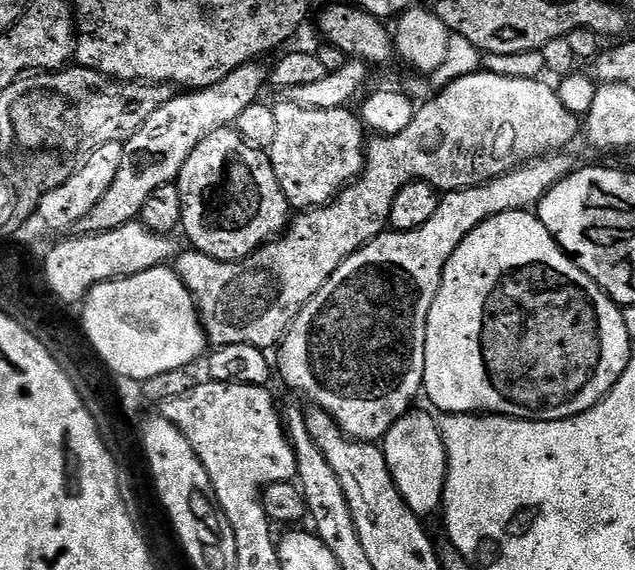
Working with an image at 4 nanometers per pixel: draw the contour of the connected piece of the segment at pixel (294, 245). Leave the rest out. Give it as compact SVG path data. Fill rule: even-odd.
M483 68L475 71L472 75L462 75L454 82L450 82L442 89L439 89L429 100L423 101L415 109L412 124L408 124L408 128L404 128L404 132L374 136L369 139L366 148L366 168L362 171L362 176L357 182L350 183L334 201L326 203L325 206L316 206L301 211L287 225L283 233L259 246L258 251L251 254L250 257L243 258L240 262L221 262L212 256L201 254L200 251L193 248L186 249L187 251L184 254L179 253L176 258L176 269L178 275L182 277L182 283L189 288L190 294L198 306L198 316L202 320L202 329L206 331L207 343L214 348L227 346L228 344L252 344L253 346L259 346L264 351L269 351L270 346L277 347L285 338L287 332L290 331L290 326L296 320L296 316L300 316L303 306L308 304L308 300L312 300L312 296L316 296L316 292L320 292L320 288L324 288L324 284L328 284L332 272L336 272L336 268L340 268L340 264L344 264L344 260L348 260L348 256L355 254L360 247L366 246L387 229L390 213L392 212L392 200L396 200L400 188L404 188L408 183L426 182L439 192L467 190L473 186L482 186L486 182L496 180L500 176L518 169L519 166L526 165L527 162L536 161L537 158L544 158L553 155L555 152L565 151L567 149L566 145L577 134L579 137L580 118L579 115L568 112L568 108L564 108L564 100L560 100L557 89L553 85L549 86L544 81L541 77L517 78L516 76L497 75L496 72Z

